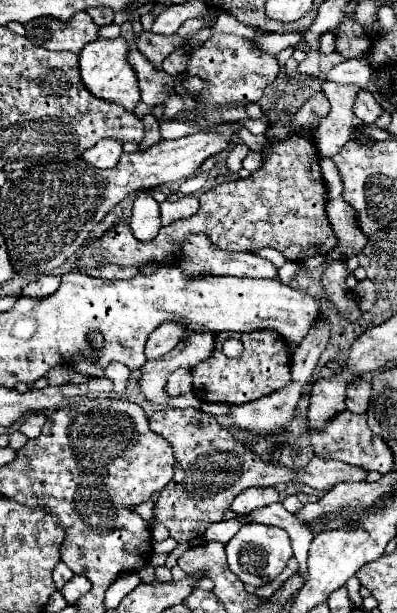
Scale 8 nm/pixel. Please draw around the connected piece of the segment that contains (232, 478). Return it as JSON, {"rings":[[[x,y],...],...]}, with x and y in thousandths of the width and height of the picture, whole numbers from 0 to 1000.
{"rings":[[[421,666],[375,679],[375,698],[426,718],[441,734],[441,777],[406,799],[390,819],[390,852],[416,855],[446,884],[481,878],[506,878],[526,855],[557,852],[577,822],[622,796],[698,793],[713,786],[758,786],[793,799],[829,799],[859,786],[909,786],[924,767],[894,763],[854,750],[814,750],[788,744],[778,760],[758,767],[733,767],[703,757],[668,754],[627,728],[592,718],[577,698],[567,698],[547,682],[496,669],[496,666]]]}

